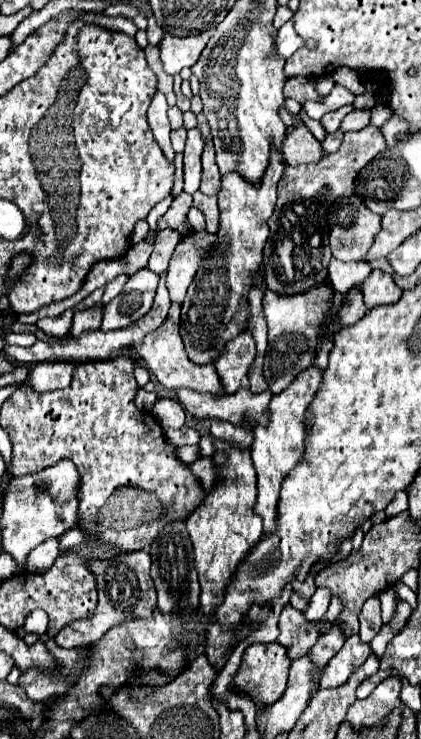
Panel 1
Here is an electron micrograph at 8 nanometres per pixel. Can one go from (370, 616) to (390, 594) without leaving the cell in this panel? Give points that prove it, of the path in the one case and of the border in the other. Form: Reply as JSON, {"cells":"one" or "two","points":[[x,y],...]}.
{"cells":"two","points":[[378,595],[381,605],[381,617],[384,624]]}

